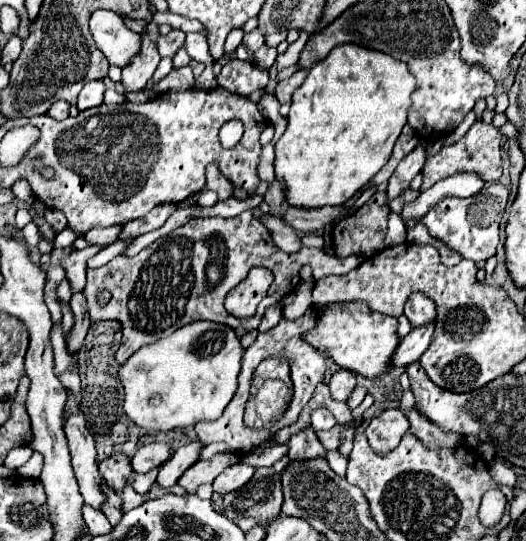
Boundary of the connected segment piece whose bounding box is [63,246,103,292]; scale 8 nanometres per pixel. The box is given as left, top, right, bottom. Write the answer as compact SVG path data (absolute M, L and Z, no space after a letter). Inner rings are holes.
M89 246L87 250L81 252L71 252L65 260L63 260L63 268L67 272L67 278L71 282L73 292L83 290L85 286L85 272L87 272L87 260L91 256L95 256L103 246Z

